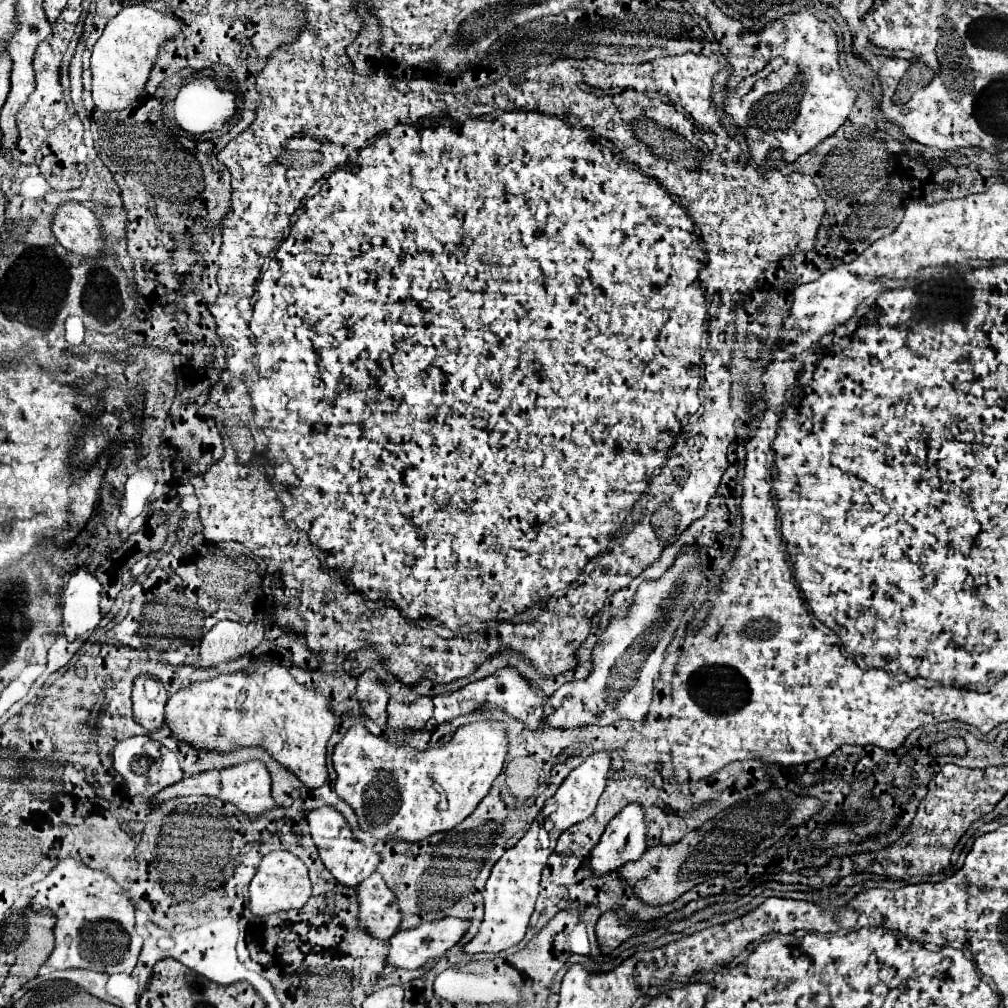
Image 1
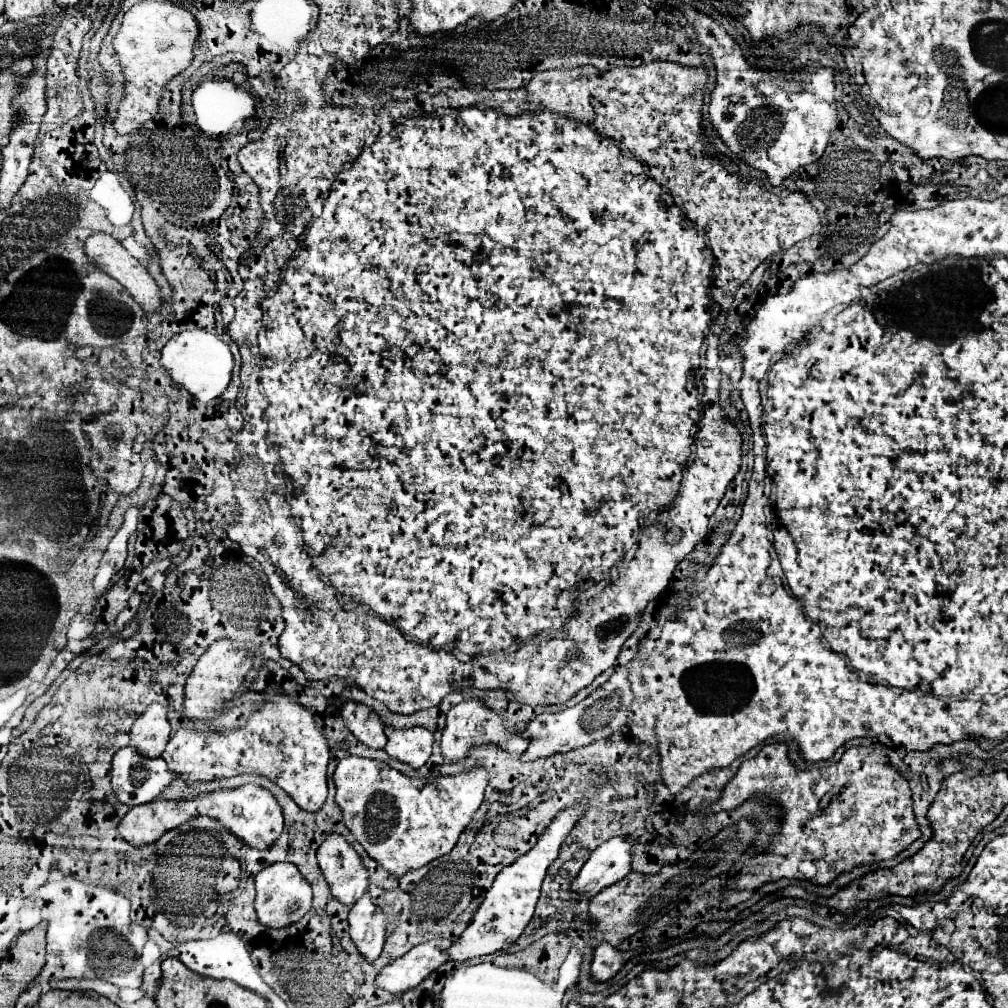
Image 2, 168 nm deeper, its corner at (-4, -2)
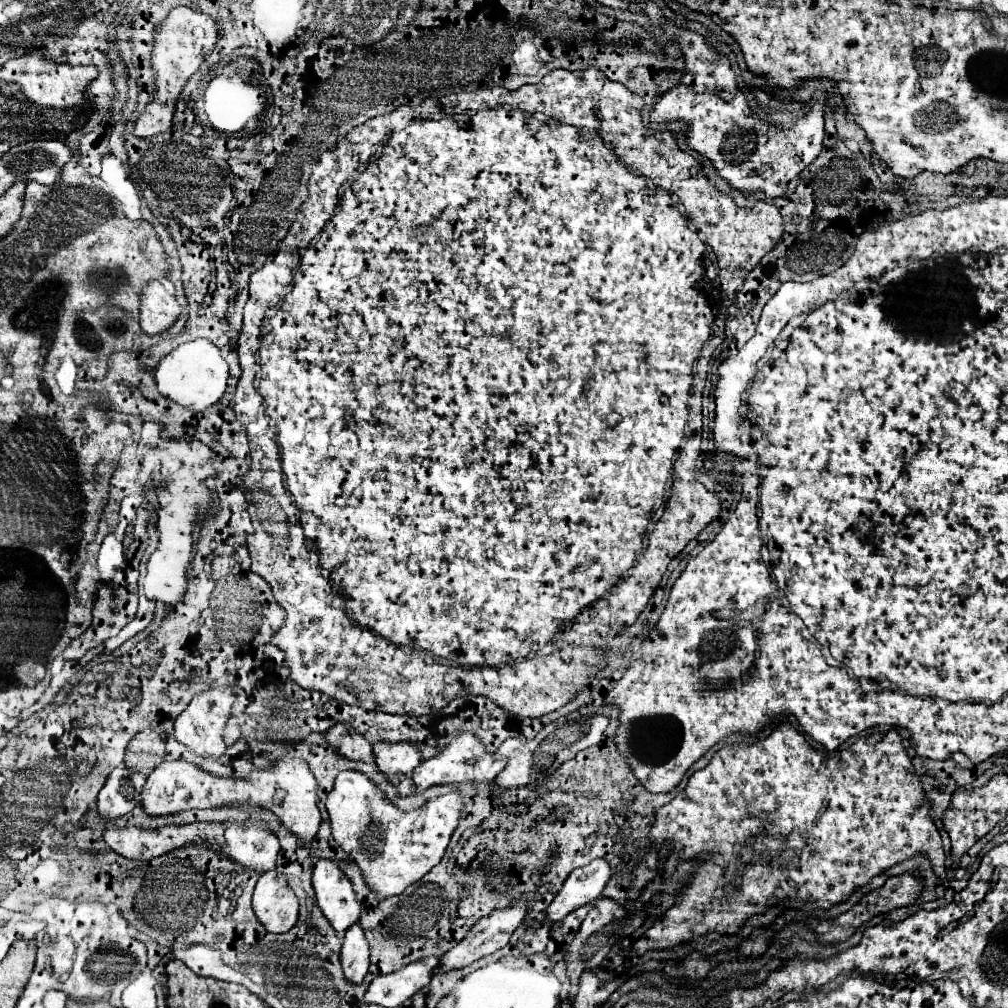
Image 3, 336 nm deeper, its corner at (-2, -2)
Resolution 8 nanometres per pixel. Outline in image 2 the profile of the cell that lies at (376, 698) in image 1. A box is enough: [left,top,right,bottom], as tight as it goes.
[342,701,386,749]

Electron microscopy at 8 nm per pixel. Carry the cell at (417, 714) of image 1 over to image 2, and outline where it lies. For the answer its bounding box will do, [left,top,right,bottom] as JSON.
[384,727,434,767]

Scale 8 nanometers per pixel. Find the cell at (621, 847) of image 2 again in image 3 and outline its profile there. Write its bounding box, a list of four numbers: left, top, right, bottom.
[548,859,610,921]

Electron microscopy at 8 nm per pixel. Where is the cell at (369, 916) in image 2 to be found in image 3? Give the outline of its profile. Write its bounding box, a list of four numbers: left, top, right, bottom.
[340,923,370,985]

